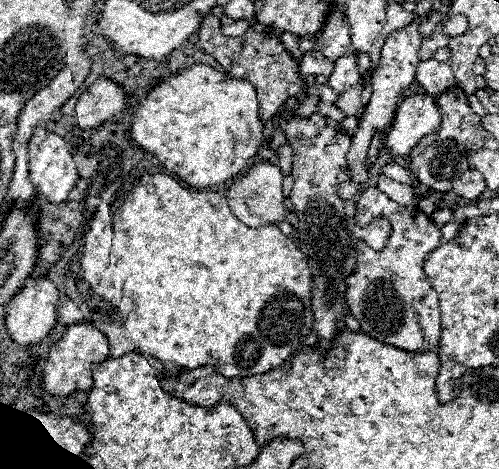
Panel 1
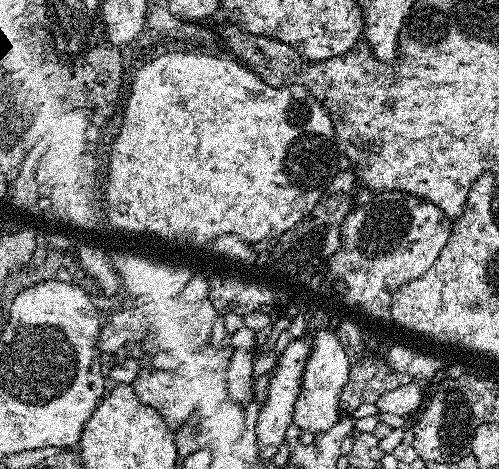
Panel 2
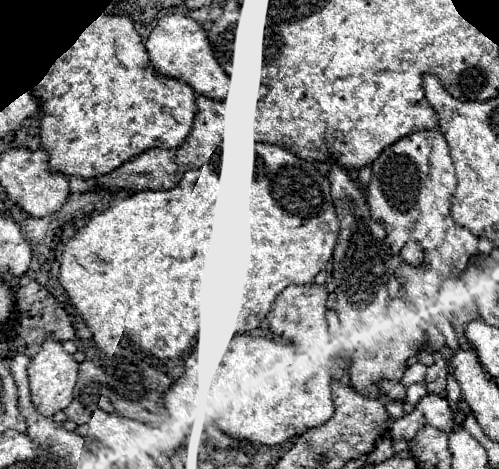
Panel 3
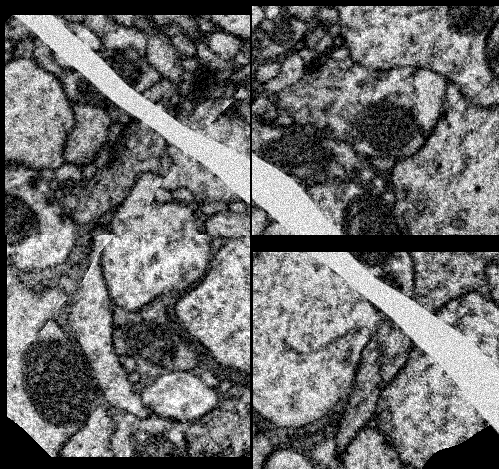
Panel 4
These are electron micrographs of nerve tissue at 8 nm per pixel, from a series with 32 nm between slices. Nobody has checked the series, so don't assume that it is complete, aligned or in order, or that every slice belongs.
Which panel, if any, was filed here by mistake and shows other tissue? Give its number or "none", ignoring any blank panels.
none

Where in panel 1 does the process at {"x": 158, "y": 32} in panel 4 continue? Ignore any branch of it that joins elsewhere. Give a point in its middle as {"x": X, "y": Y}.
{"x": 346, "y": 72}

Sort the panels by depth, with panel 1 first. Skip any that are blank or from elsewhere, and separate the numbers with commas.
1, 3, 2, 4

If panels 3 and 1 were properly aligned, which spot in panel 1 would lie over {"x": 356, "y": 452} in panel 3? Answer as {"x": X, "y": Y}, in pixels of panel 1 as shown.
{"x": 270, "y": 46}

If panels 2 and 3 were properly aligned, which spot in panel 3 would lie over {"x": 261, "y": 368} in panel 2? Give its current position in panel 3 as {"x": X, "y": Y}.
{"x": 453, "y": 396}

